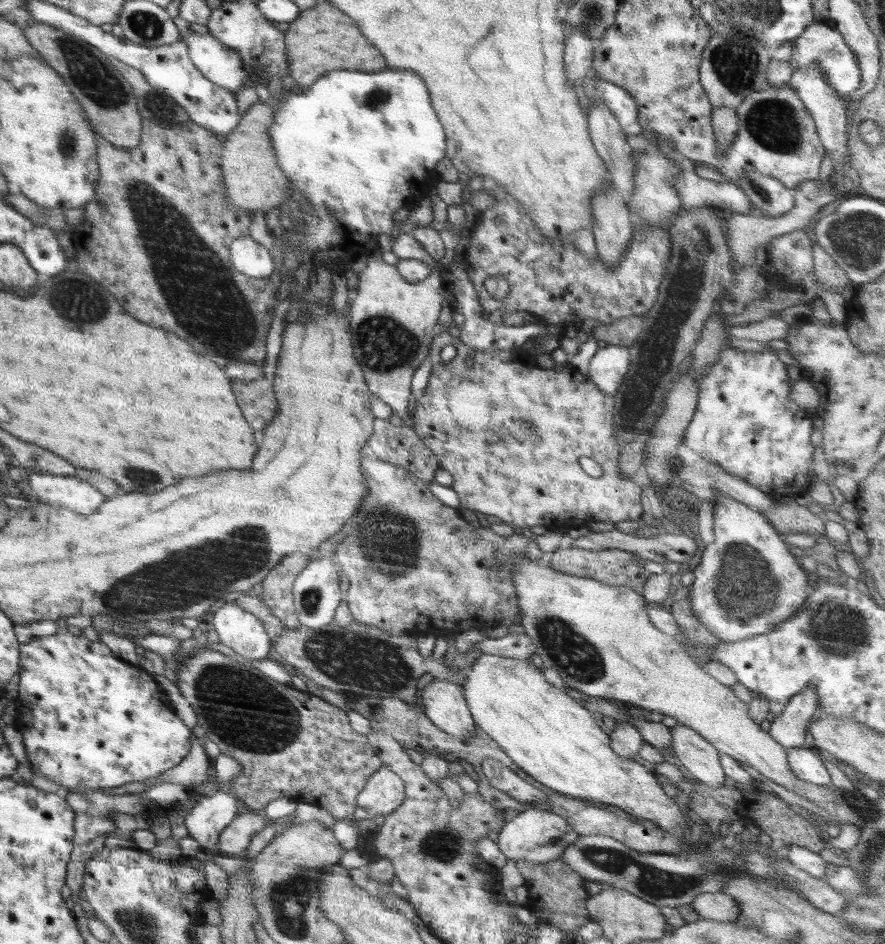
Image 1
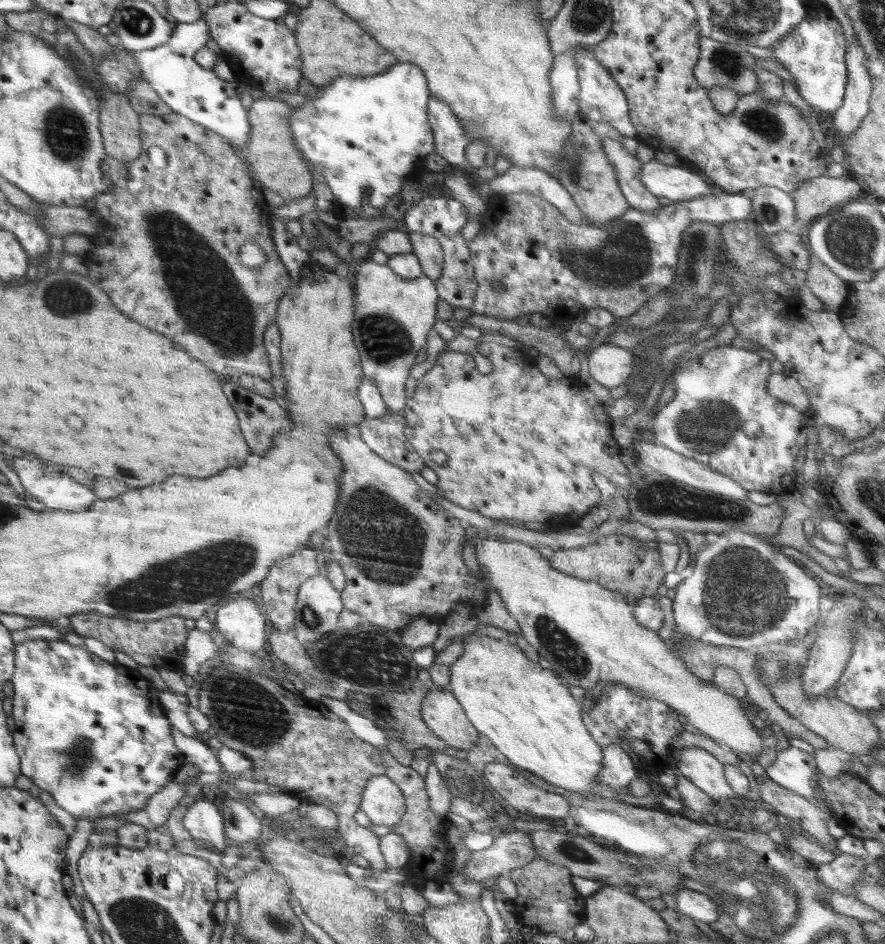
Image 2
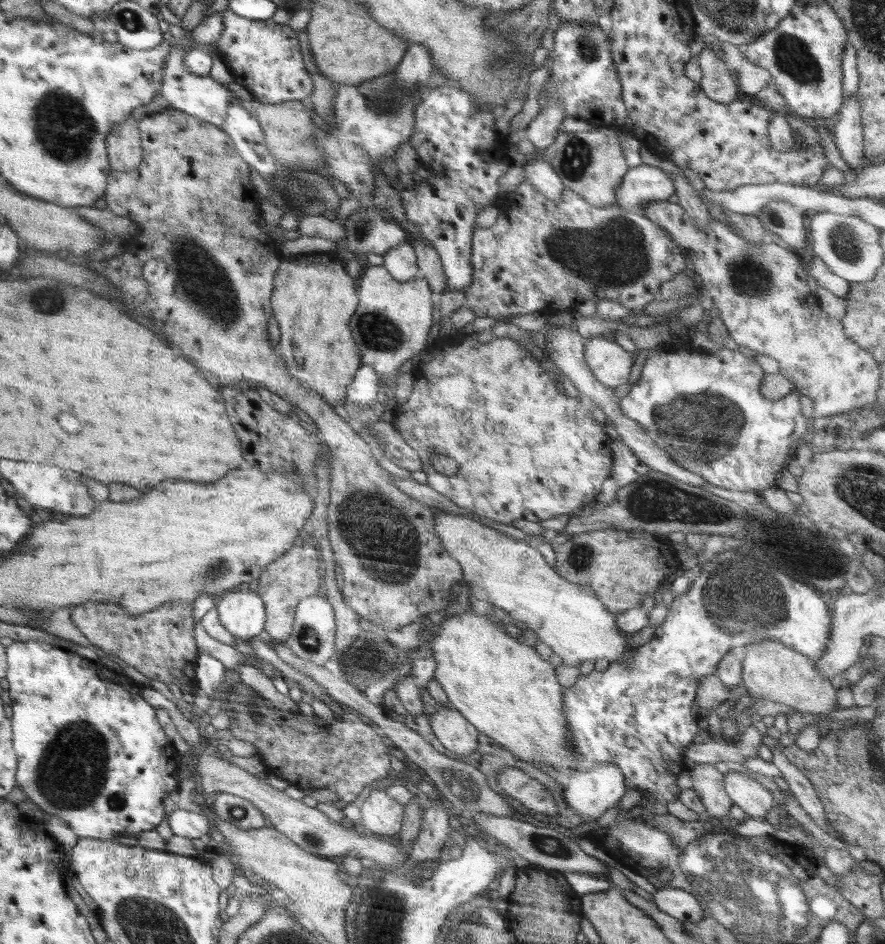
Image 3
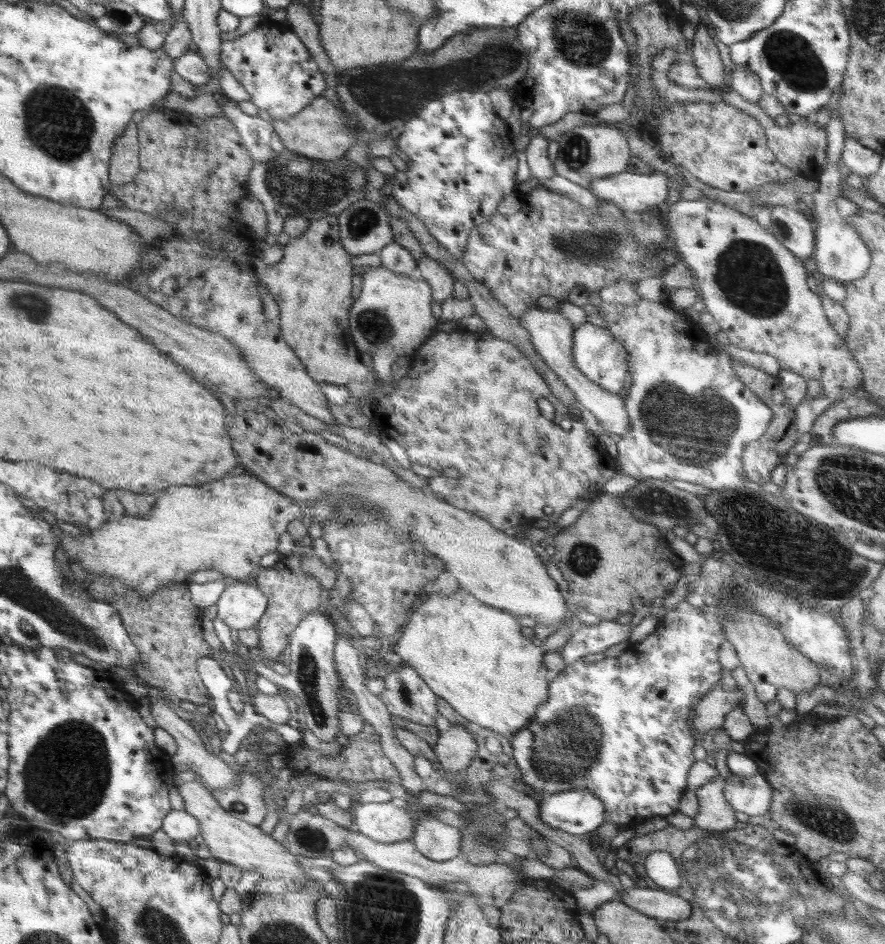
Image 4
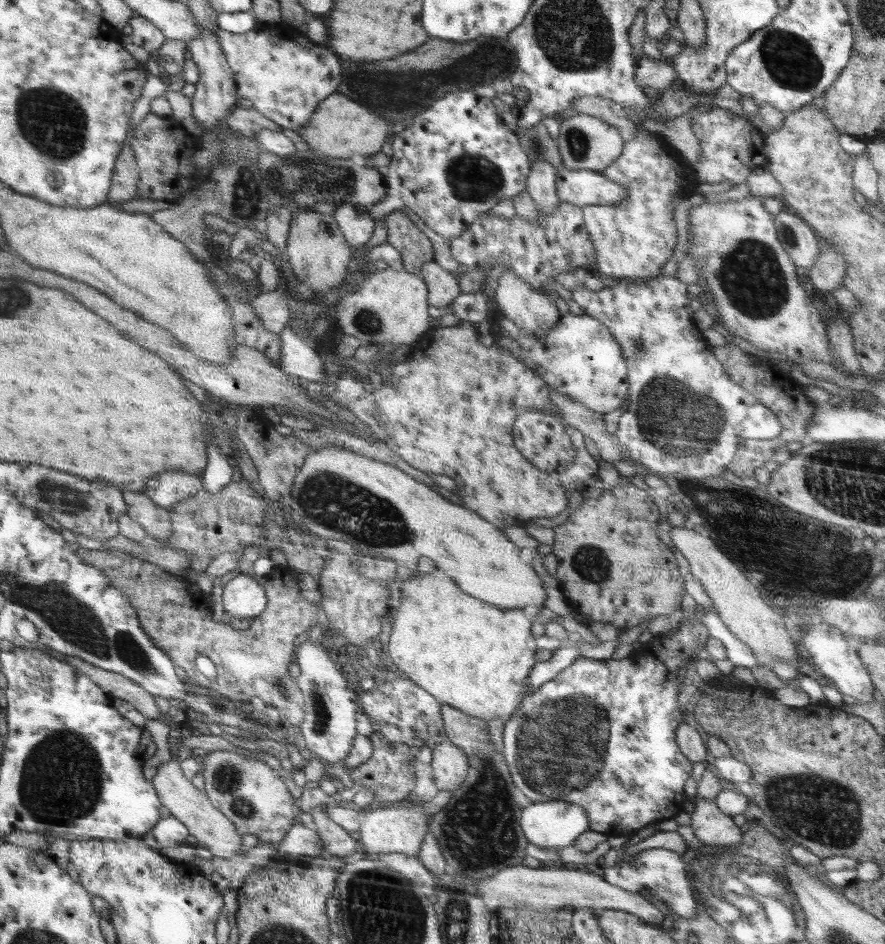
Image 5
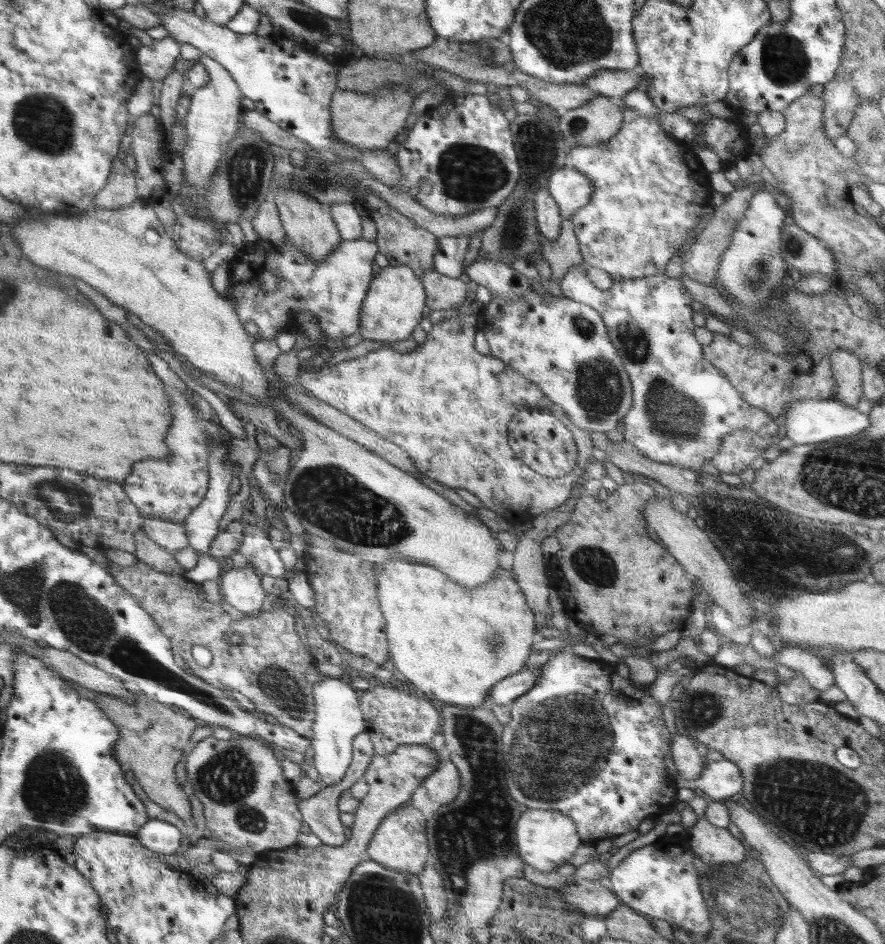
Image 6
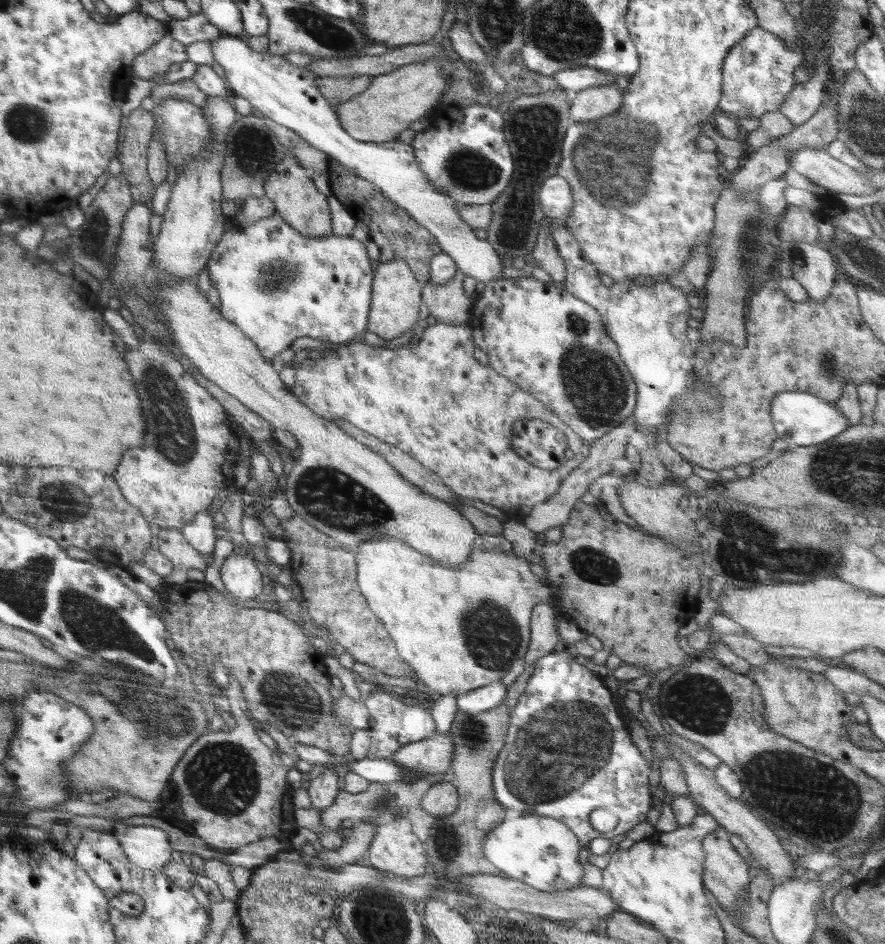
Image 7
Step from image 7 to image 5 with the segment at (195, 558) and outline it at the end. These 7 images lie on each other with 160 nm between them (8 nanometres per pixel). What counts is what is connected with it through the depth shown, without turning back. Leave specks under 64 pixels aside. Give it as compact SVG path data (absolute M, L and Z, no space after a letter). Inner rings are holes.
M123 490L128 517L134 520L154 540L166 541L172 533L168 511L152 501L144 492Z

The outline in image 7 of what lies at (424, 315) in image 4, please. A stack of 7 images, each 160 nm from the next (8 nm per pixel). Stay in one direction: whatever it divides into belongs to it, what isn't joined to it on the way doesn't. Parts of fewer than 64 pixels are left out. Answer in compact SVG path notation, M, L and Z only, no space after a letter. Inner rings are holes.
M400 259L380 262L372 281L370 312L367 330L383 339L398 338L416 326L421 298L422 283L414 276L410 267Z

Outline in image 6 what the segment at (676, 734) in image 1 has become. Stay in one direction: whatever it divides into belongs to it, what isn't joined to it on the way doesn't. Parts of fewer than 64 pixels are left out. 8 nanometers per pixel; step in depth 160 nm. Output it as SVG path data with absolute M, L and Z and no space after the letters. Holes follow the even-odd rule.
M703 816L687 831L690 834L693 853L706 866L740 864L745 860L748 846L736 838L727 827L714 826Z

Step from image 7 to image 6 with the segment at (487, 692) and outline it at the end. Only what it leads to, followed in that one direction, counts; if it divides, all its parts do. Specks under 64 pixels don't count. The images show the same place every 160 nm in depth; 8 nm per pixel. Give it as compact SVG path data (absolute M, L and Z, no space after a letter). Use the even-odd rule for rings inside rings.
M524 667L516 674L503 678L497 685L494 685L487 694L487 701L483 702L486 708L492 708L495 705L508 705L514 702L515 698L522 696L528 689L533 687L535 680L540 676L539 670L530 670Z

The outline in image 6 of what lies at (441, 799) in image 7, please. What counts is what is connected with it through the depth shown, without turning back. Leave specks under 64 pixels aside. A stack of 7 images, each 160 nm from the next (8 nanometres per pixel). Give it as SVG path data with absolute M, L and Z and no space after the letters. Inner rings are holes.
M439 757L437 769L423 780L422 786L432 802L451 803L460 791L459 770L449 758Z

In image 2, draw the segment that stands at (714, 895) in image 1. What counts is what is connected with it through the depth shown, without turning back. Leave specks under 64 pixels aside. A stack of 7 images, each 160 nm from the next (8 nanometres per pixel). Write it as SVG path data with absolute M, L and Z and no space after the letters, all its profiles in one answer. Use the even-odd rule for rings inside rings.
M690 889L677 892L675 910L690 916L696 922L700 920L706 923L716 921L721 913L710 896Z

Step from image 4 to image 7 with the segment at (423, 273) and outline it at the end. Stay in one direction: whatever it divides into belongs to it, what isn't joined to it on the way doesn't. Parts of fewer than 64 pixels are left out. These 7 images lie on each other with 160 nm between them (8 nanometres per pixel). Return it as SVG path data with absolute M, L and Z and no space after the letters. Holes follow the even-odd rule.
M457 269L446 284L434 284L431 280L422 283L422 302L437 322L460 326L467 324L472 318L473 304L462 287L464 277L465 274Z

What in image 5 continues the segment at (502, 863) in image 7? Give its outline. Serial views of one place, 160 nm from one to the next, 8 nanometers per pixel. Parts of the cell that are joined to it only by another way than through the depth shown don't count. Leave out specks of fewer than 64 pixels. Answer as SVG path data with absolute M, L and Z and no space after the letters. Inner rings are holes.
M558 800L536 802L523 808L520 826L527 842L543 849L574 845L576 837L589 830L588 815L579 804Z

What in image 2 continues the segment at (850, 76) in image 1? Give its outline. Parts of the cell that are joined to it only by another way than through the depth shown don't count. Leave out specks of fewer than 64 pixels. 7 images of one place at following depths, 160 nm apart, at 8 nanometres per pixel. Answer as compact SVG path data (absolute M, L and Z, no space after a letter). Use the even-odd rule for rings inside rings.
M808 6L808 14L806 13L806 18L800 25L794 26L784 38L771 47L773 59L791 74L792 85L798 94L821 118L830 117L841 108L848 82L846 40L842 26L828 10L822 12L822 7Z

